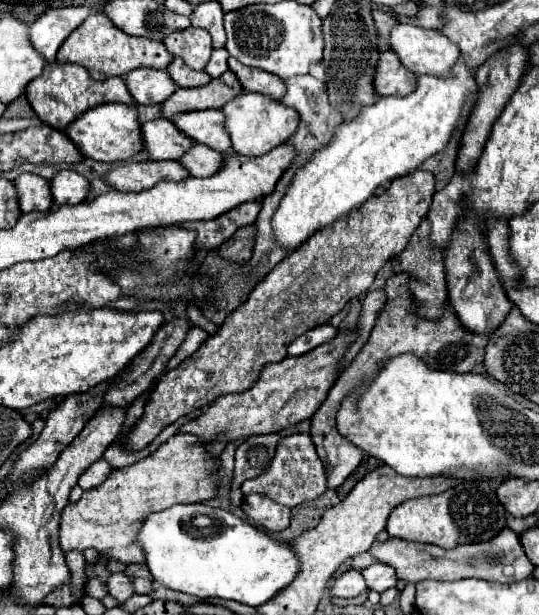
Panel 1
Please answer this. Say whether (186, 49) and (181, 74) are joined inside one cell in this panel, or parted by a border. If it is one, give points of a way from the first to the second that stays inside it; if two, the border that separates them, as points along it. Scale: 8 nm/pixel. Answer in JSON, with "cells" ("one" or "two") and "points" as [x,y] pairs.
{"cells":"two","points":[[175,57],[182,58],[182,60],[192,70],[205,70]]}

